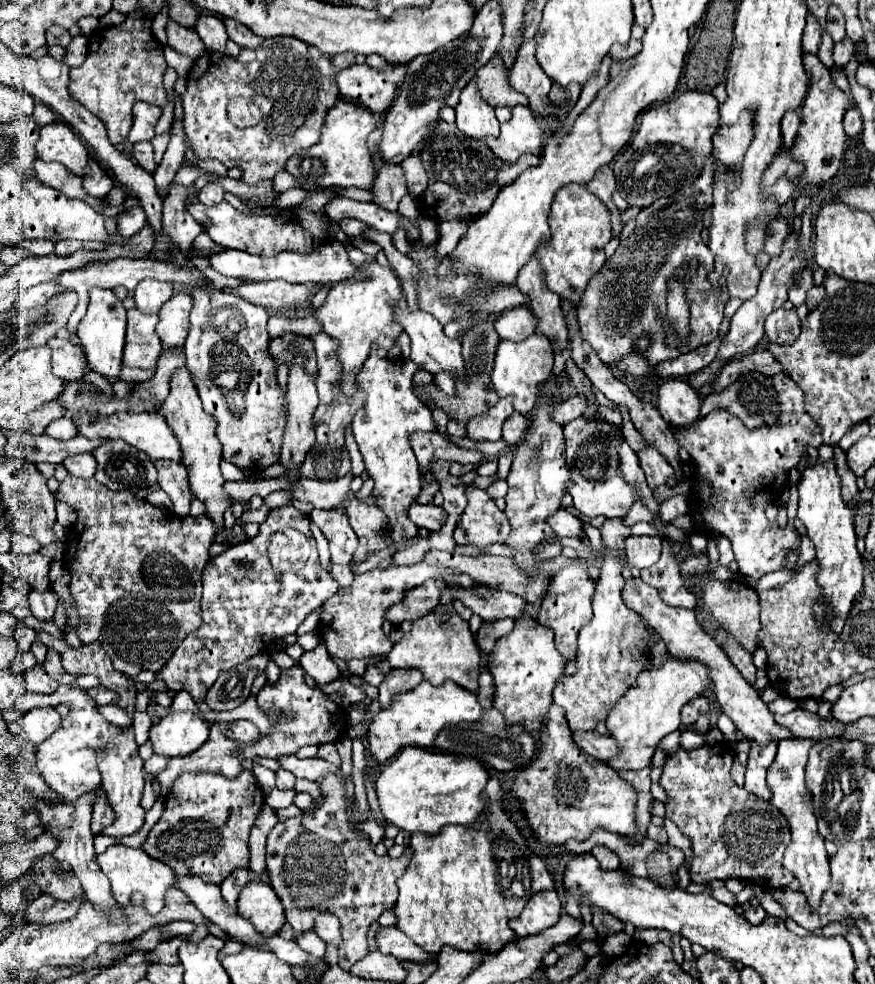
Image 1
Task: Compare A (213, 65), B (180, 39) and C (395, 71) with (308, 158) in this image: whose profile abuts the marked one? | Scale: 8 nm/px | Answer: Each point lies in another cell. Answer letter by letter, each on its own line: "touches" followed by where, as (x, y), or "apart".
A: touches (318, 137)
B: apart
C: touches (360, 104)

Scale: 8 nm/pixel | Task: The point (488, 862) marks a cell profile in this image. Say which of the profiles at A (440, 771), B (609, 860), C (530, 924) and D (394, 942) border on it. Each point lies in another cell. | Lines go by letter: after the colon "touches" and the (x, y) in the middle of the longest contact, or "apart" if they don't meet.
A: touches (440, 829)
B: apart
C: touches (524, 907)
D: touches (414, 942)

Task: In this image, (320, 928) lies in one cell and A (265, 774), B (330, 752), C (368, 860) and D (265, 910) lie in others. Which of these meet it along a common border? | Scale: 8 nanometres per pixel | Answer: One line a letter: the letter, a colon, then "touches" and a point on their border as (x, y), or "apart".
A: apart
B: apart
C: touches (332, 914)
D: apart

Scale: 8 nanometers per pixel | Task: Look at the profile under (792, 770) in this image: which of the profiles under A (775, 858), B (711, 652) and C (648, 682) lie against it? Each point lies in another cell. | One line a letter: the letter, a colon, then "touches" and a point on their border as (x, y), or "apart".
A: touches (789, 840)
B: touches (786, 739)
C: apart

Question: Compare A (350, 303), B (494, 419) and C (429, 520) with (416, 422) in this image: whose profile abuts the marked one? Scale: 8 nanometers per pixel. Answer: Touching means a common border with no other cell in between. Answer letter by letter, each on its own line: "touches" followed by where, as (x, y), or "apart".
A: touches (365, 361)
B: apart
C: touches (409, 516)

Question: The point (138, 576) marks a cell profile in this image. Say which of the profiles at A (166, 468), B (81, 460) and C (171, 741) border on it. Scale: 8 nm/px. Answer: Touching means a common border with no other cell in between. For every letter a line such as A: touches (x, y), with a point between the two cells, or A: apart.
A: touches (179, 516)
B: touches (80, 477)
C: apart

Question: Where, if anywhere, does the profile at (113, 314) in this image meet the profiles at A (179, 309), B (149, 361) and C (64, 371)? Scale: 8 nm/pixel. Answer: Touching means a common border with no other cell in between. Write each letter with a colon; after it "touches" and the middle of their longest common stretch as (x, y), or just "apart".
A: apart
B: touches (124, 338)
C: touches (86, 358)

